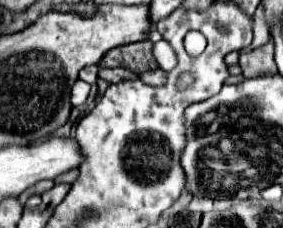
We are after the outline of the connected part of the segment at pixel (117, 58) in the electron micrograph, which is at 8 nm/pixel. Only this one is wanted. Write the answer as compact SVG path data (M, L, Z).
M144 40L144 42L126 44L122 48L112 48L106 54L106 58L100 60L100 66L102 68L122 66L122 68L128 68L128 70L132 70L136 74L142 74L142 72L148 72L148 70L156 70L160 66L158 66L158 62L152 56L152 46L154 46L154 42Z

